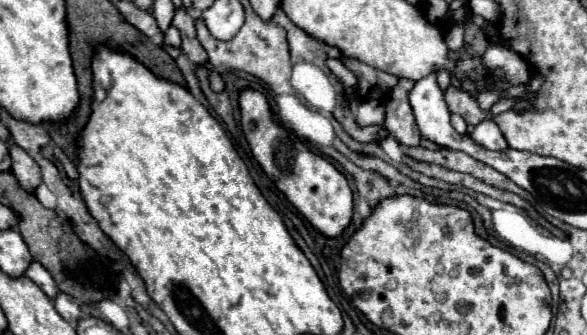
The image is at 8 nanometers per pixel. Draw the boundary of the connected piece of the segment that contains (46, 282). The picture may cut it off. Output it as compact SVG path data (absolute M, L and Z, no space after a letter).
M32 262L28 268L26 268L26 276L30 278L30 280L34 280L44 292L46 292L46 296L48 298L52 298L52 296L56 296L56 292L58 292L58 288L56 288L56 284L54 284L54 280L52 280L52 276L50 276L50 272L40 264L40 262Z

